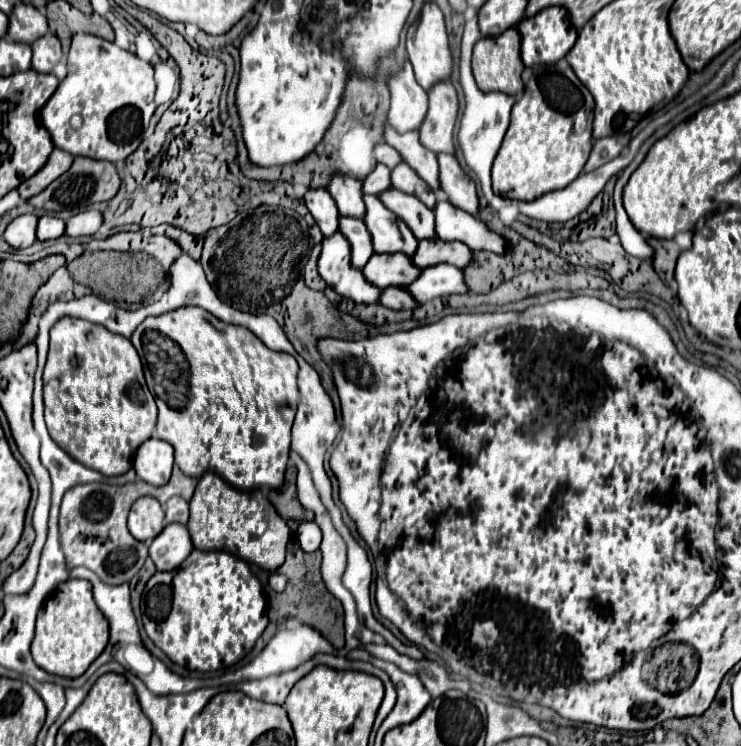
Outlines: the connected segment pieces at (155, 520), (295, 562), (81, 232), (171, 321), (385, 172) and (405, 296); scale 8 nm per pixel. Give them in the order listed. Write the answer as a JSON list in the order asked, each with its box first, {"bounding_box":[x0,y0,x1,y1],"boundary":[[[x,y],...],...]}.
[{"bounding_box":[127,496,165,542],"boundary":[[[143,496],[133,504],[127,528],[137,540],[151,542],[163,530],[163,526],[165,526],[165,512],[157,500],[153,500],[151,496]]]},{"bounding_box":[253,538,345,648],"boundary":[[[293,538],[291,544],[289,544],[289,554],[287,554],[287,562],[277,570],[281,574],[285,574],[289,578],[289,584],[283,592],[275,592],[269,588],[267,584],[267,578],[269,578],[269,572],[267,570],[253,570],[253,574],[261,580],[267,596],[269,596],[269,620],[271,622],[283,622],[283,616],[289,618],[299,618],[303,624],[315,628],[317,632],[321,632],[335,648],[343,648],[345,646],[345,638],[343,638],[343,622],[341,622],[341,616],[337,614],[337,610],[333,610],[333,596],[325,590],[325,584],[321,580],[321,574],[319,574],[319,566],[321,566],[321,554],[319,552],[313,552],[313,554],[305,554],[297,540]]]},{"bounding_box":[65,210,103,236],"boundary":[[[87,210],[65,220],[65,234],[67,236],[93,236],[101,224],[103,224],[101,212]]]},{"bounding_box":[131,306,299,490],"boundary":[[[195,306],[177,308],[177,310],[171,310],[169,314],[145,318],[143,324],[133,332],[131,342],[133,342],[135,350],[139,352],[141,360],[145,362],[145,370],[147,370],[145,372],[145,380],[147,380],[147,386],[153,392],[157,408],[159,408],[157,436],[173,446],[175,464],[181,468],[181,472],[185,476],[199,478],[199,476],[203,476],[203,472],[213,470],[213,472],[223,476],[229,484],[233,484],[239,490],[251,490],[251,488],[261,488],[261,486],[279,488],[283,484],[283,474],[285,474],[285,466],[287,466],[287,460],[289,460],[291,424],[293,424],[293,416],[295,416],[295,410],[297,410],[297,368],[299,366],[297,366],[297,362],[295,362],[295,358],[291,354],[273,352],[253,332],[249,332],[247,328],[225,324],[225,322],[217,320],[213,314],[205,312],[203,308],[195,308]]]},{"bounding_box":[361,164,391,196],"boundary":[[[377,164],[375,170],[367,178],[363,178],[361,184],[363,184],[363,192],[365,194],[375,194],[377,196],[377,192],[383,192],[385,188],[391,186],[389,168],[385,164]]]},{"bounding_box":[379,286,417,308],"boundary":[[[397,286],[383,288],[381,296],[379,296],[379,304],[387,306],[387,308],[415,308],[417,306],[413,296],[409,296],[409,292],[405,292],[403,288],[397,288]]]}]

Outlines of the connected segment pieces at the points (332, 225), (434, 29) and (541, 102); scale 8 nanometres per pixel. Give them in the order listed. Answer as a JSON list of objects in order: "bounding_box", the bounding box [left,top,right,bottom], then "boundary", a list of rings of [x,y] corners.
[{"bounding_box":[303,188,337,236],"boundary":[[[309,188],[303,196],[307,210],[311,212],[311,216],[315,218],[317,226],[321,228],[323,236],[331,236],[333,232],[337,232],[337,206],[333,204],[333,198],[329,196],[329,192],[325,188]]]},{"bounding_box":[405,2,453,90],"boundary":[[[423,2],[421,16],[417,18],[417,22],[413,22],[407,28],[405,48],[407,48],[407,56],[409,56],[409,60],[413,64],[413,70],[415,70],[415,78],[417,78],[417,82],[425,90],[429,90],[429,84],[435,84],[437,80],[449,78],[453,60],[451,60],[451,52],[449,52],[449,42],[447,42],[443,12],[439,10],[439,6],[435,2]]]},{"bounding_box":[493,60,593,202],"boundary":[[[567,60],[531,68],[523,96],[511,110],[511,124],[493,162],[493,192],[505,198],[531,202],[573,182],[593,146],[593,96],[577,80]]]}]

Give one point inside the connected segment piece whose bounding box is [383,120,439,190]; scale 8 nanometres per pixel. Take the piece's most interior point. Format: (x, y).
(423, 161)

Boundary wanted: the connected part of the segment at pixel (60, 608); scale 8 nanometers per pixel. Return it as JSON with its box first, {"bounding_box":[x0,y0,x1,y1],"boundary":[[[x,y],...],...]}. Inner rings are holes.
{"bounding_box":[31,580,109,678],"boundary":[[[67,580],[59,584],[37,614],[35,638],[31,642],[31,656],[39,668],[49,674],[79,678],[89,664],[105,650],[109,642],[109,622],[101,616],[93,594],[91,582]]]}

